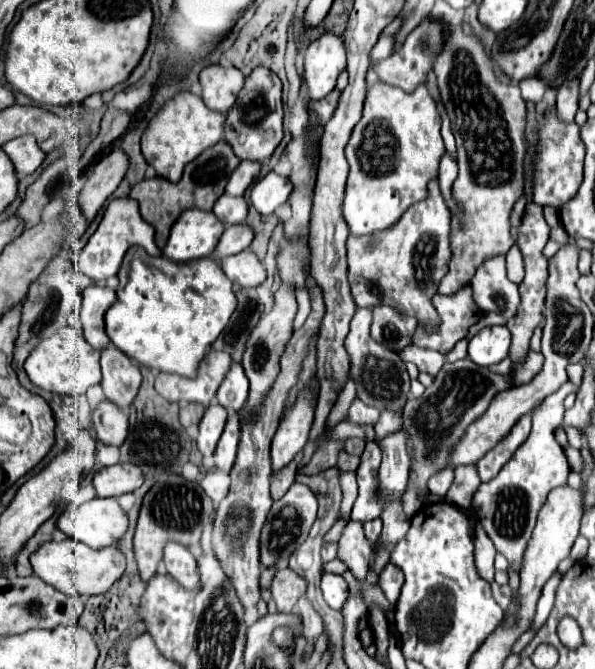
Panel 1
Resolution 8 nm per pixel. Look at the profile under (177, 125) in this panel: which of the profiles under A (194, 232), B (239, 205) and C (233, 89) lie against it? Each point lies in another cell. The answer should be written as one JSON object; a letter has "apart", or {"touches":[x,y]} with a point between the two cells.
{"A":"apart","B":"apart","C":{"touches":[209,108]}}

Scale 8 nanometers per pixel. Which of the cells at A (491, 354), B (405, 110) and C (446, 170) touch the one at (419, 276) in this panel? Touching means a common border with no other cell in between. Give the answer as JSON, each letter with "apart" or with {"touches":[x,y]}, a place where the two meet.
{"A":"apart","B":{"touches":[401,215]},"C":{"touches":[443,195]}}

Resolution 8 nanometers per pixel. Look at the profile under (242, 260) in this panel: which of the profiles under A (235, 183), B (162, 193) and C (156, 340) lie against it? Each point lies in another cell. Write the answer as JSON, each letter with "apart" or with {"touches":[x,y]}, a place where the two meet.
{"A":"apart","B":"apart","C":{"touches":[225,274]}}

